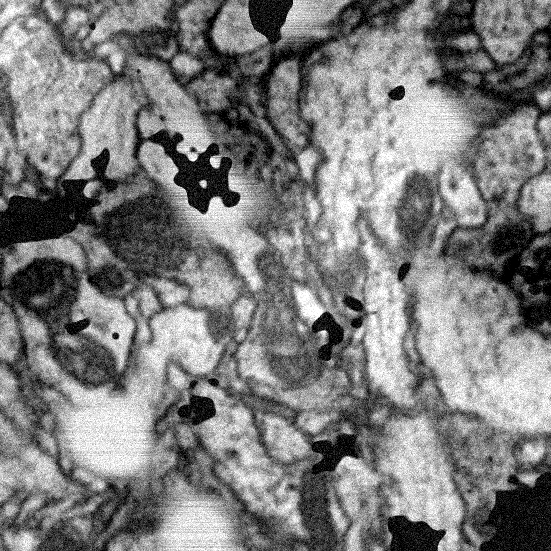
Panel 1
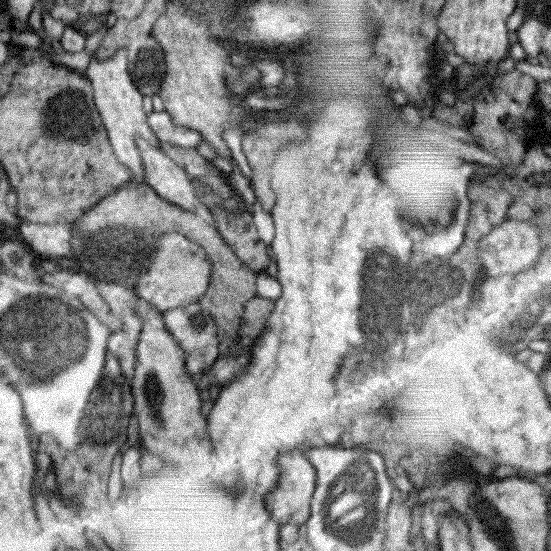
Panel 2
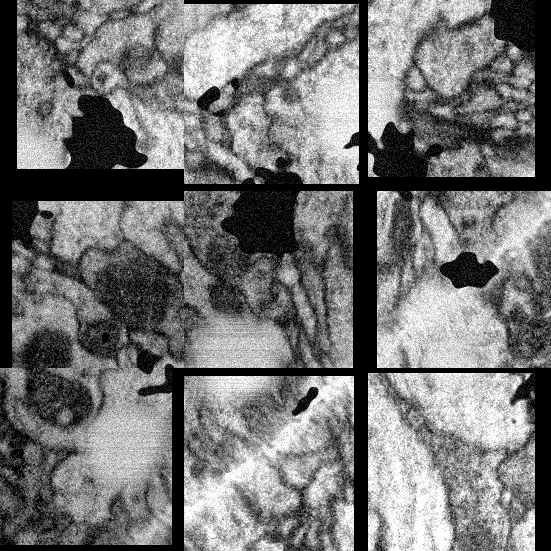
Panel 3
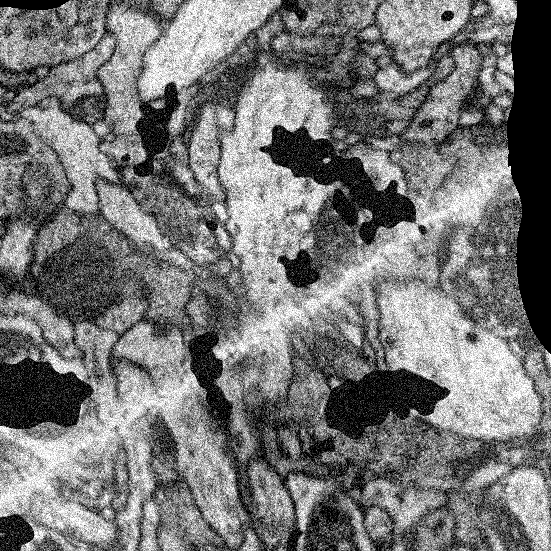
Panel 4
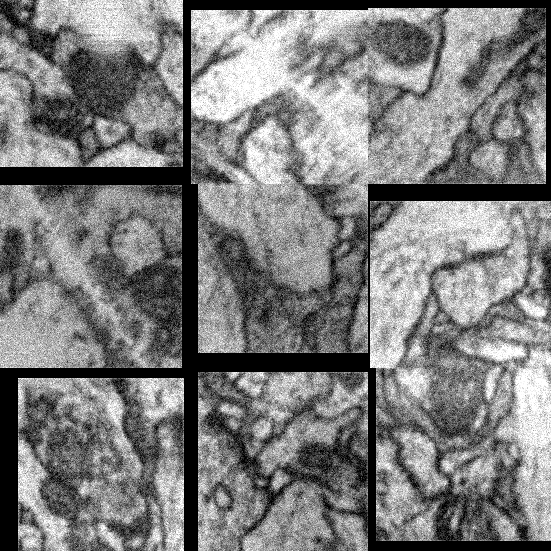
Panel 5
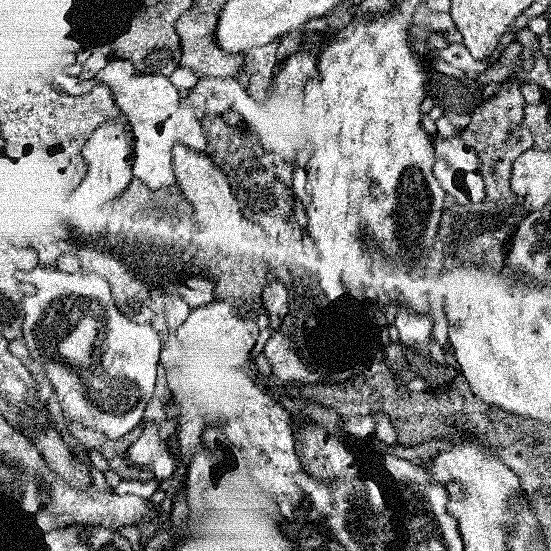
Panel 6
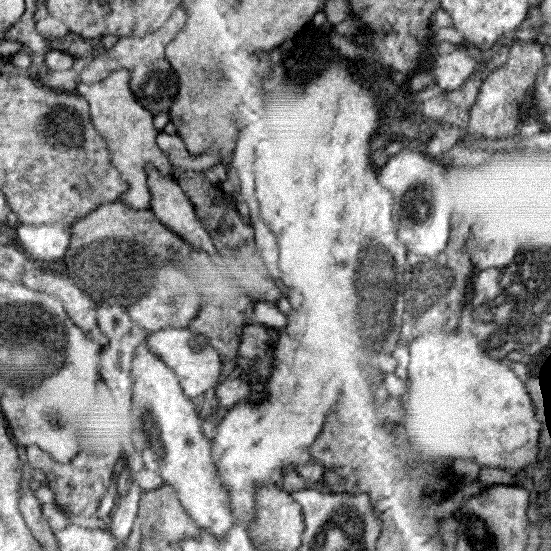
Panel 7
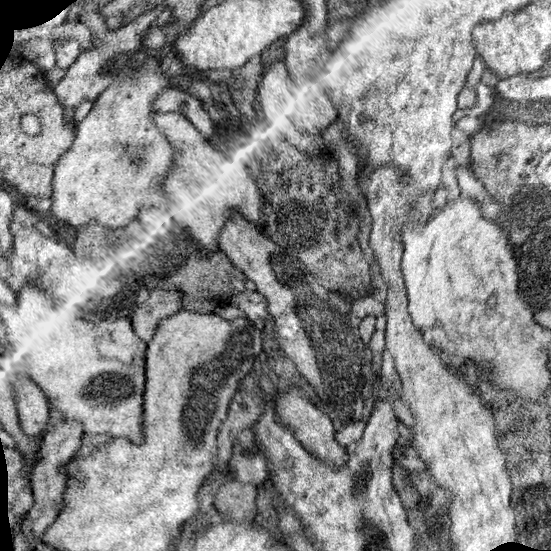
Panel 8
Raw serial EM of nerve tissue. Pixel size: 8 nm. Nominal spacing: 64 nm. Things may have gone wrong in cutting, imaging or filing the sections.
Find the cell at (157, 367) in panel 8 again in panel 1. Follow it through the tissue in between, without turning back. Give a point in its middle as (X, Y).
(195, 340)

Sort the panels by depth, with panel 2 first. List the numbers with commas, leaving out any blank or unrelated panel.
2, 7, 4, 6, 1, 3, 5, 8

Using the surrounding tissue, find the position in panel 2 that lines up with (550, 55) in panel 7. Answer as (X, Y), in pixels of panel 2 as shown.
(537, 80)

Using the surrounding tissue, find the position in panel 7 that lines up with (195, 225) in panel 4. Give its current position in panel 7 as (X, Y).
(250, 250)

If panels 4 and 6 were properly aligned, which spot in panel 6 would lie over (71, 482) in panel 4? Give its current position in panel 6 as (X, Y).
(130, 473)

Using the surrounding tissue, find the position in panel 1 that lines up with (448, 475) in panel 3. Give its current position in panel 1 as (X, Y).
(463, 450)

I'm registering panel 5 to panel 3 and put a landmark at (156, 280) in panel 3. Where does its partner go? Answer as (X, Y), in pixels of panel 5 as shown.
(129, 62)

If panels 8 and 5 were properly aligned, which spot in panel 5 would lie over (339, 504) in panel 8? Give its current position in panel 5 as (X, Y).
(425, 530)

